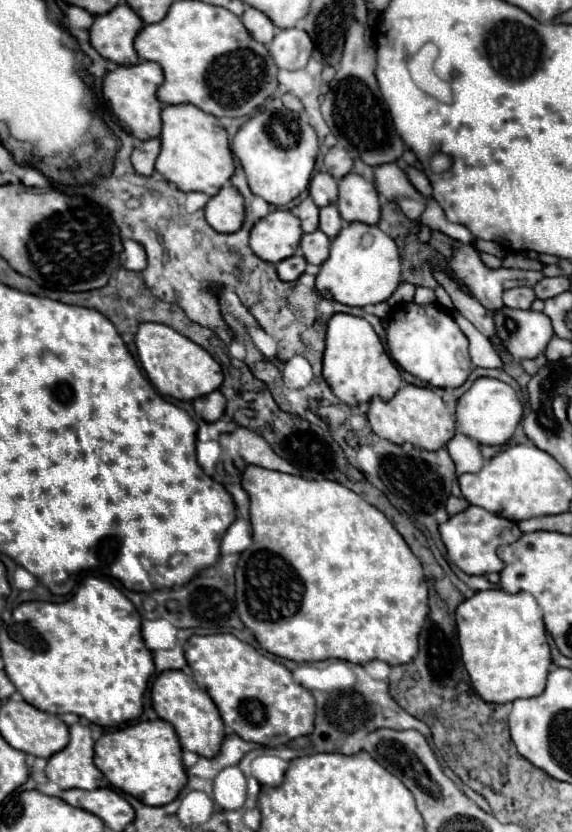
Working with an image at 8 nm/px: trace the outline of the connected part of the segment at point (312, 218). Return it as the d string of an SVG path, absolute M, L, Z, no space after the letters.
M311 197L303 199L303 203L293 209L293 213L301 219L303 233L311 233L311 231L315 231L319 227L319 207L315 207Z

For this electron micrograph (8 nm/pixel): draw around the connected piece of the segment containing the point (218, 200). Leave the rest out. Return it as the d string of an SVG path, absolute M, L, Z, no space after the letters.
M225 185L205 207L207 223L219 233L235 233L241 229L245 219L243 195L233 187Z

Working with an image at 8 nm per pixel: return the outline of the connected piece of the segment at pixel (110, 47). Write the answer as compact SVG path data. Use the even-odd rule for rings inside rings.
M119 3L105 15L97 15L91 25L91 45L93 49L117 63L117 65L135 65L139 63L139 55L133 47L135 35L143 29L143 21L127 3Z

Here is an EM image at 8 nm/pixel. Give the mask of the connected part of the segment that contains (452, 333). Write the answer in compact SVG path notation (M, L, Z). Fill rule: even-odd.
M401 305L391 315L387 327L387 345L399 367L433 387L461 387L471 373L471 359L467 351L469 341L453 317L439 305Z

